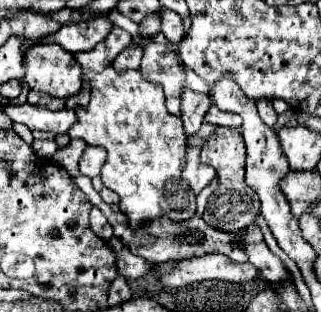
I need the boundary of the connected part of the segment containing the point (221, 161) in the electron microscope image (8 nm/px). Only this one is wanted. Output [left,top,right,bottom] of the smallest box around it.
[202,127,260,233]

